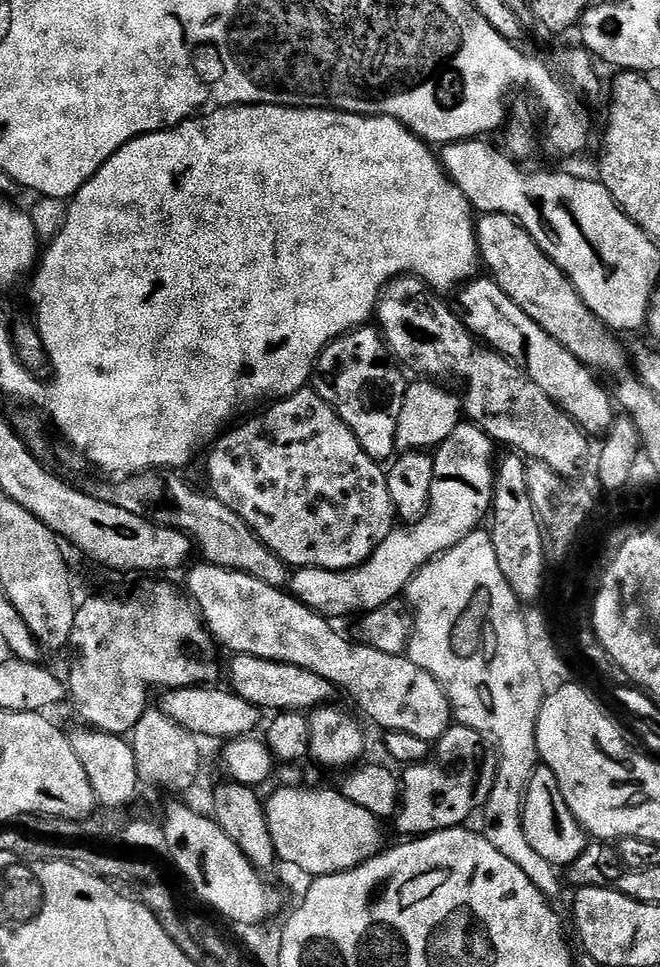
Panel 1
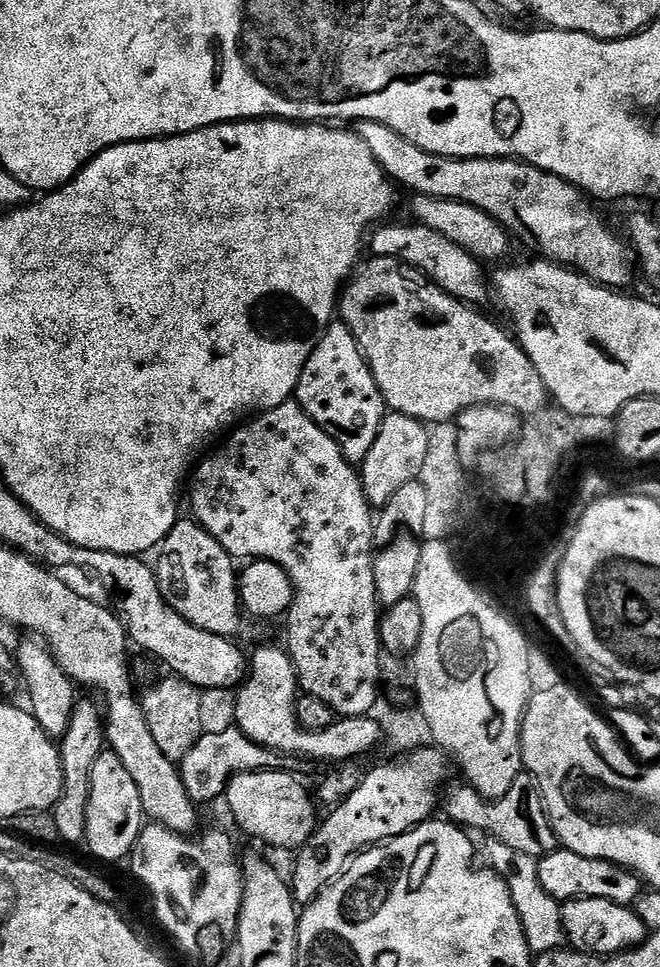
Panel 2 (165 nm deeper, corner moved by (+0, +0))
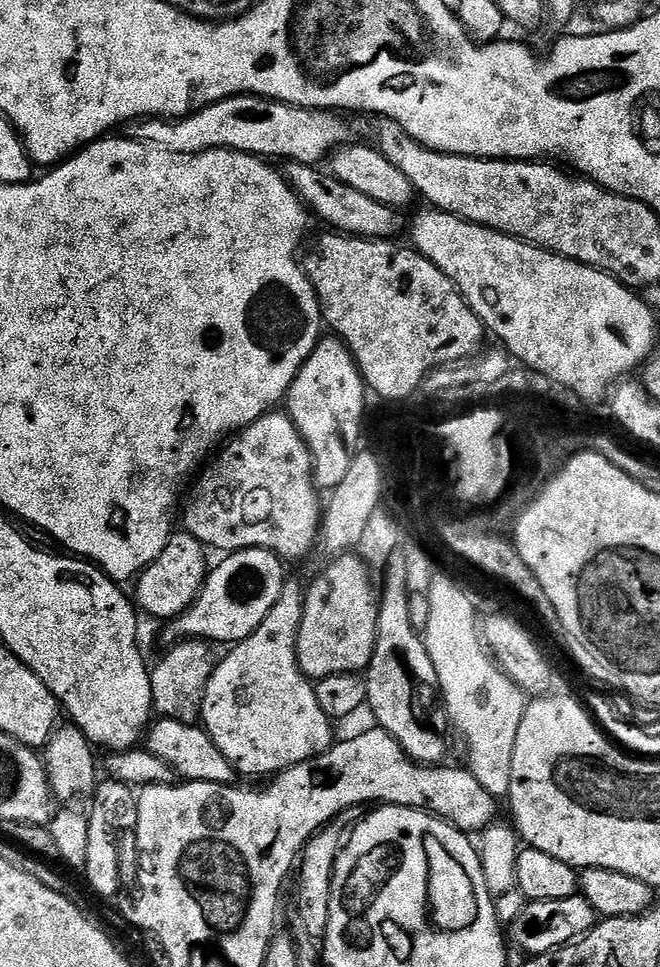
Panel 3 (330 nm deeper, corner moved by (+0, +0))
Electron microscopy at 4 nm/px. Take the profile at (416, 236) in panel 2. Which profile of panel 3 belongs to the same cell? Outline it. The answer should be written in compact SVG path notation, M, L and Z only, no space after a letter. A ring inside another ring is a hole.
M310 164L283 165L282 171L300 198L300 203L309 209L313 217L328 223L329 229L342 232L346 236L360 236L364 240L379 240L381 238L395 237L395 232L400 228L397 209L386 206L382 202L374 202L367 194L346 186L341 180L327 171L319 172L319 167Z

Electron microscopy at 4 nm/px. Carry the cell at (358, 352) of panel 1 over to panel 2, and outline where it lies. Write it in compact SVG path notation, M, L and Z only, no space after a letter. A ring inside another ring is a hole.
M333 323L321 335L296 387L295 399L313 422L340 443L344 457L353 462L368 457L384 424L386 405L360 344L347 324Z

